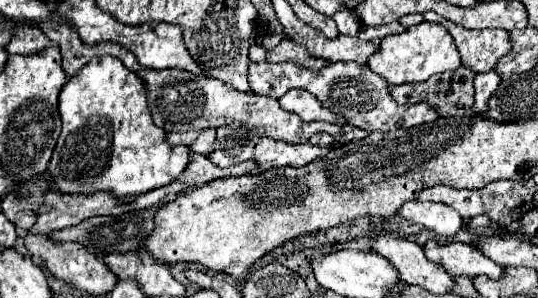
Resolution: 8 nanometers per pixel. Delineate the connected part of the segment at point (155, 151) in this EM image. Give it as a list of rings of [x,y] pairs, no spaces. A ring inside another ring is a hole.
[[[94,57],[80,69],[80,73],[70,77],[60,93],[58,109],[62,117],[62,133],[50,159],[48,173],[60,193],[110,191],[120,201],[134,201],[138,195],[178,179],[190,161],[188,145],[172,147],[166,143],[166,131],[152,121],[144,81],[134,71],[126,69],[116,57]]]

